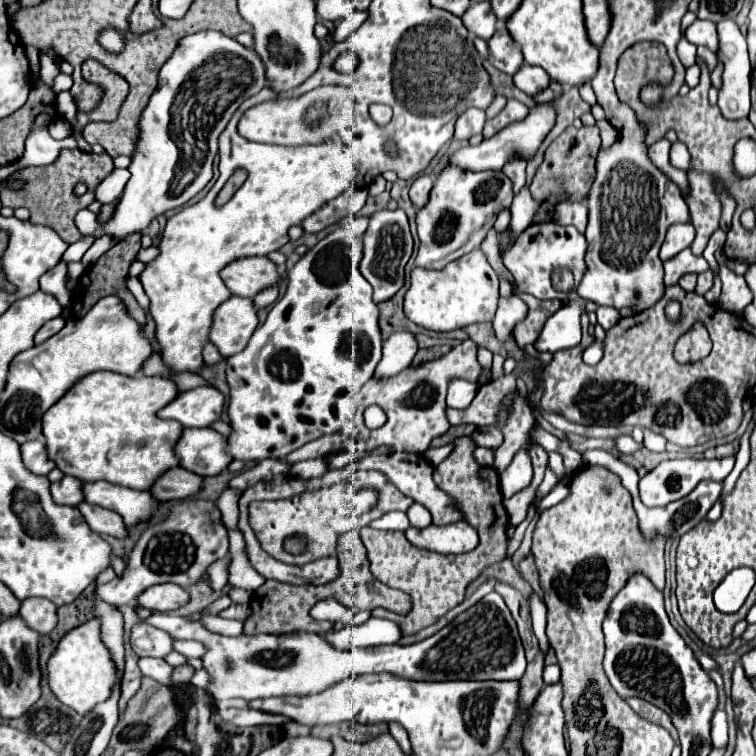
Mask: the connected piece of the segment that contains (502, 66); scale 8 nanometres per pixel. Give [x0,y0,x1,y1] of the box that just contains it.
[488,22,524,74]

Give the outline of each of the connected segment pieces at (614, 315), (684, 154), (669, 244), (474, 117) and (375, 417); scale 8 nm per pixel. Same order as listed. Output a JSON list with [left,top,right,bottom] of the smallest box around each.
[[596,306,620,330],[670,140,690,170],[660,224,696,262],[454,108,486,140],[364,404,386,428]]

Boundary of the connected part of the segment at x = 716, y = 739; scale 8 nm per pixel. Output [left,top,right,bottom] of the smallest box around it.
[712,710,728,746]

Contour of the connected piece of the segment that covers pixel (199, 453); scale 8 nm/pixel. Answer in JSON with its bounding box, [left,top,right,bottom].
[176,428,232,478]

